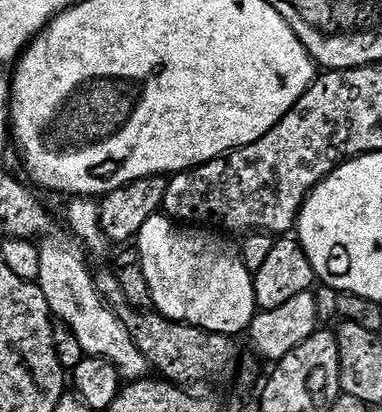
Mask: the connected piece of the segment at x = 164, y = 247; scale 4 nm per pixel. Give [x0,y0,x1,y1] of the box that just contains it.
[138,212,258,336]

